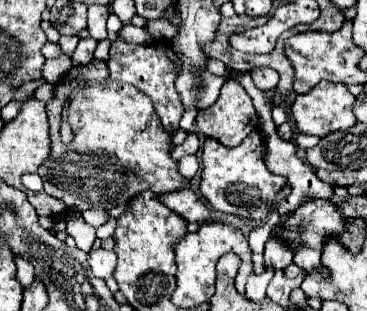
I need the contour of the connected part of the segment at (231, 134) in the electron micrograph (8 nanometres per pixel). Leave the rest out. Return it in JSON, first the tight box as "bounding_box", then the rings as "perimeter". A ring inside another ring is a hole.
{"bounding_box":[196,79,258,147],"perimeter":[[[228,79],[222,85],[218,101],[212,107],[208,107],[208,109],[200,109],[198,111],[196,125],[198,125],[198,131],[202,135],[220,141],[226,147],[236,147],[236,145],[242,143],[244,137],[248,137],[248,133],[252,133],[258,127],[258,115],[256,115],[256,111],[252,107],[252,99],[244,91],[244,87],[236,79]]]}

